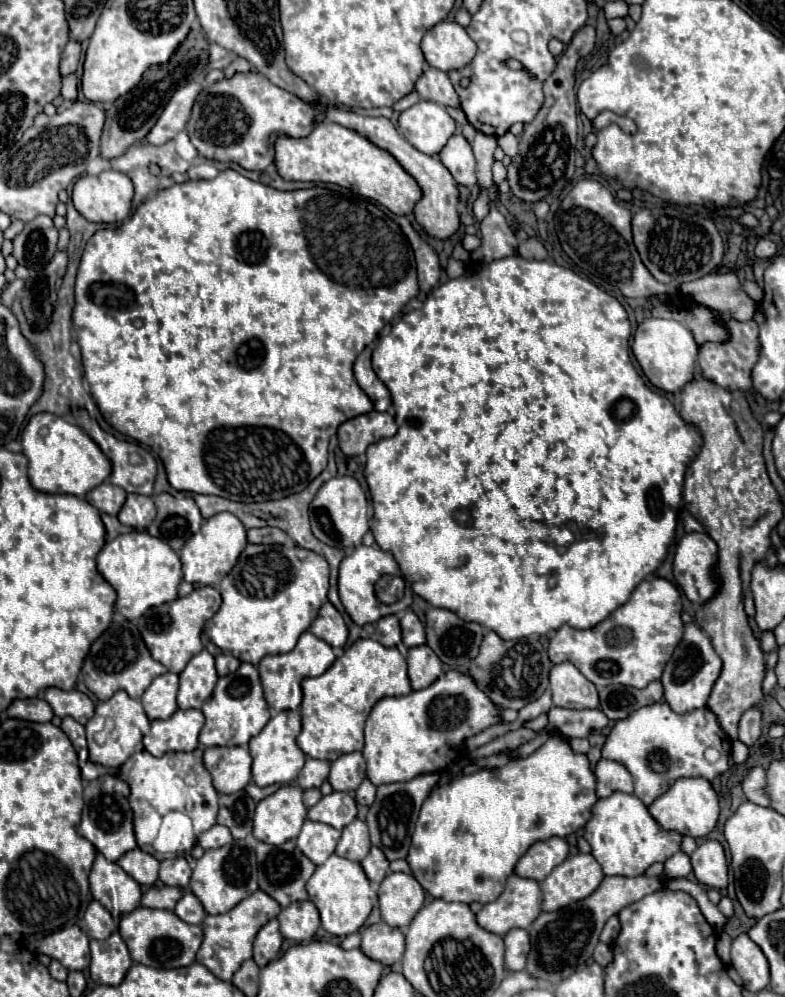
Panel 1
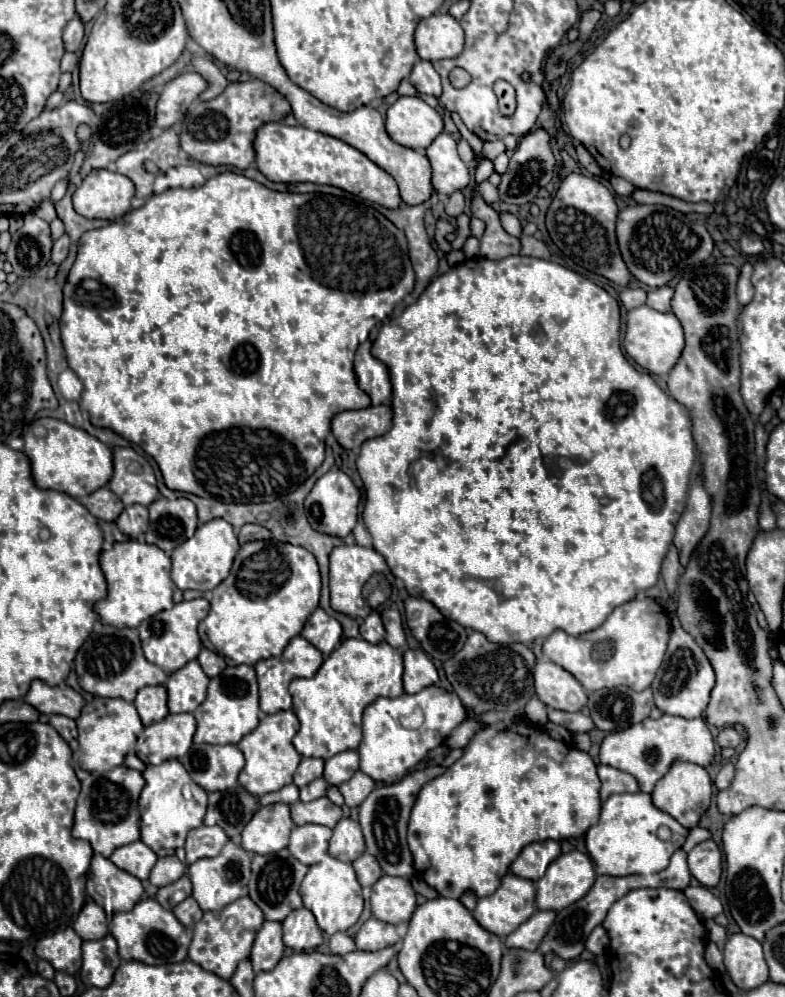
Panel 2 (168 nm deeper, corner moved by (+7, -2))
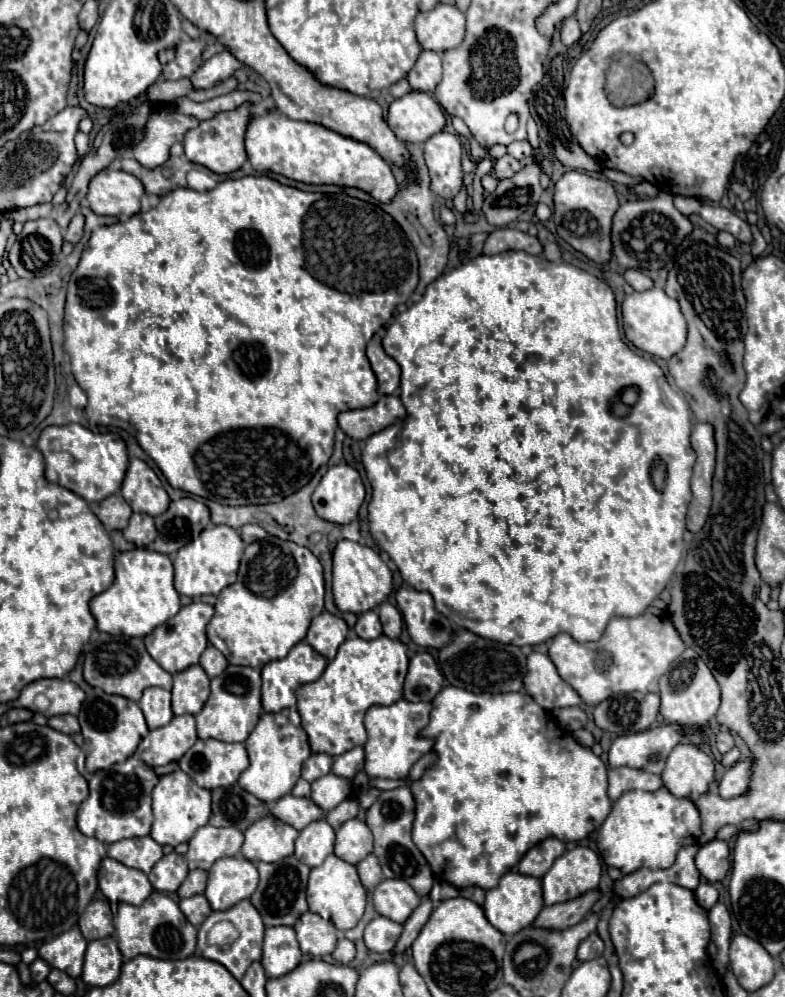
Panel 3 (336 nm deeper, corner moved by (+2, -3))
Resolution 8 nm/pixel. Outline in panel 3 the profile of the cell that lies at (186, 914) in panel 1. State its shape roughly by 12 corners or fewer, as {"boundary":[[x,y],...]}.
{"boundary":[[204,894],[182,898],[180,910],[194,926],[212,912]]}

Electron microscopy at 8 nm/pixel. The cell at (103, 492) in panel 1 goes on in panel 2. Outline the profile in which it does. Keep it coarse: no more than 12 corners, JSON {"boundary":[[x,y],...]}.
{"boundary":[[107,487],[81,503],[103,521],[115,521],[125,507]]}

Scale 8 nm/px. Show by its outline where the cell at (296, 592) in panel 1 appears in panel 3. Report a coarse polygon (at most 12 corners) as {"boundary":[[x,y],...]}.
{"boundary":[[276,536],[246,546],[210,626],[262,668],[324,610],[320,560]]}

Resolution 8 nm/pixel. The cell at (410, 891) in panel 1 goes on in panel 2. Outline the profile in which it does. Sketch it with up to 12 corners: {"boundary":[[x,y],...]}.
{"boundary":[[383,875],[373,885],[371,911],[391,925],[417,907],[407,879]]}

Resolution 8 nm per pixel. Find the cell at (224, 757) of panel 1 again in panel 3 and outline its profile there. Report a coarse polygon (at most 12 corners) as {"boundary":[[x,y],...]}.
{"boundary":[[198,740],[178,766],[198,786],[232,786],[244,744]]}

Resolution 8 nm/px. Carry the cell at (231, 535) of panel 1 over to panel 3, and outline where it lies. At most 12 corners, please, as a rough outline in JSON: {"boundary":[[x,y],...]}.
{"boundary":[[210,526],[174,558],[174,588],[198,598],[236,582],[244,542]]}

